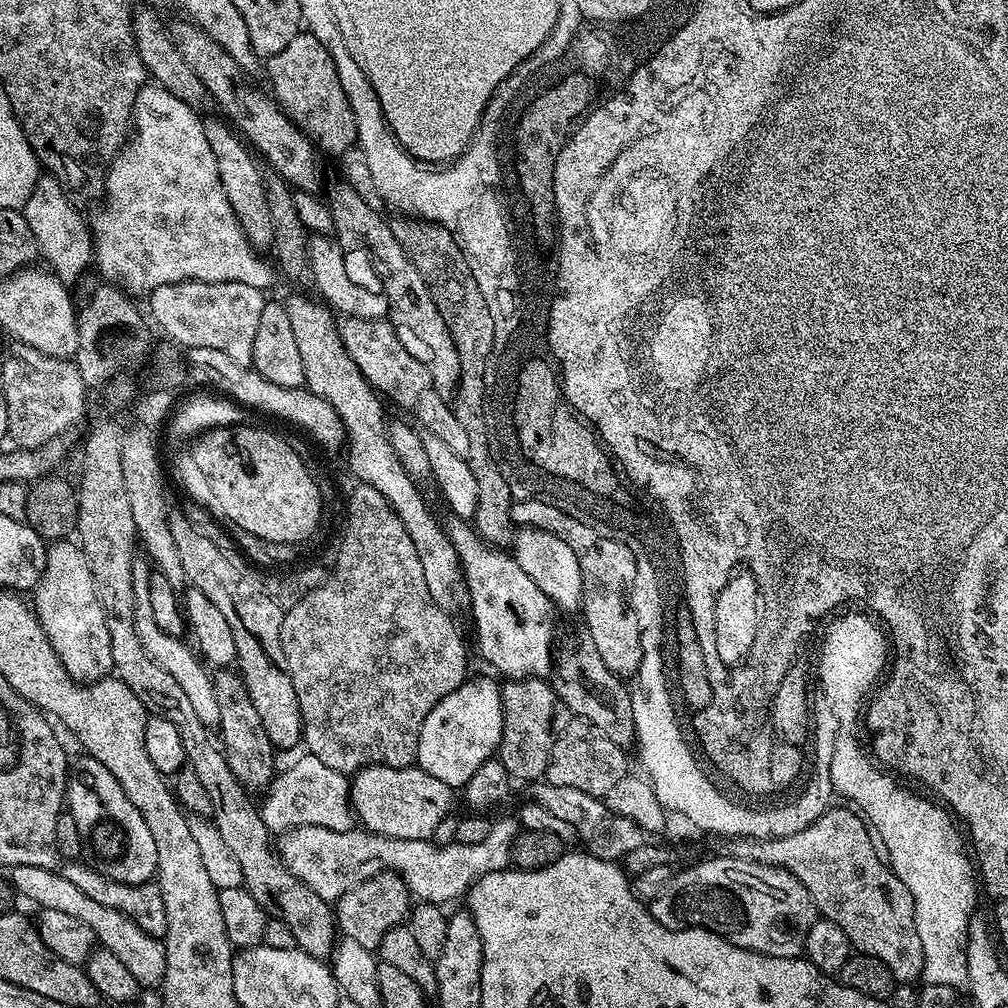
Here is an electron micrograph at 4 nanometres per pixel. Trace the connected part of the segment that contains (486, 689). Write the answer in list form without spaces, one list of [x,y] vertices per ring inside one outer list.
[[[488,676],[465,679],[454,694],[446,694],[422,722],[418,738],[416,764],[434,774],[434,778],[446,782],[453,790],[463,789],[474,778],[474,770],[482,762],[493,759],[499,753],[502,738],[501,685]]]

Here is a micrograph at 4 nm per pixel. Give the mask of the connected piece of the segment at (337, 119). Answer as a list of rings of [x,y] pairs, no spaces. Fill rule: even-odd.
[[[306,30],[300,31],[282,50],[282,54],[267,57],[271,95],[321,153],[340,156],[356,144],[356,123],[350,102],[338,82],[338,74],[326,46]]]

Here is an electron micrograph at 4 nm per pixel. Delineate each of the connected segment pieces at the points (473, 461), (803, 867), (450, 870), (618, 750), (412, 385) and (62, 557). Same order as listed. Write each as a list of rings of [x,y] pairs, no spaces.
[[[396,218],[391,221],[394,238],[406,250],[406,258],[414,262],[414,270],[422,274],[426,286],[430,290],[430,298],[434,298],[434,306],[438,306],[438,314],[442,314],[442,322],[446,322],[446,330],[450,330],[450,338],[454,338],[454,346],[458,348],[460,363],[460,384],[456,388],[454,407],[458,422],[470,437],[470,450],[466,457],[470,470],[474,470],[474,479],[478,482],[478,510],[474,527],[481,540],[501,550],[507,549],[514,535],[514,501],[510,486],[496,484],[496,460],[488,460],[488,448],[484,448],[484,424],[480,424],[480,368],[486,370],[488,357],[494,346],[494,318],[490,318],[490,306],[486,306],[486,298],[482,290],[478,290],[478,282],[474,282],[474,274],[450,230],[433,224],[430,220],[412,218]]]
[[[847,806],[839,807],[829,807],[813,824],[808,824],[789,836],[733,839],[731,855],[740,860],[752,860],[756,864],[784,868],[794,874],[798,882],[806,886],[810,898],[816,904],[817,913],[823,919],[842,926],[846,938],[857,953],[864,953],[884,962],[893,972],[897,985],[912,984],[916,979],[919,981],[924,975],[924,951],[922,938],[918,938],[916,933],[914,898],[882,859],[864,817],[852,812]]]
[[[515,815],[504,816],[501,820],[498,818],[492,820],[490,834],[482,842],[469,845],[455,842],[442,846],[433,844],[431,839],[395,840],[389,836],[379,836],[376,832],[359,831],[339,832],[312,825],[291,828],[279,837],[278,855],[280,861],[290,870],[290,874],[294,874],[294,878],[306,882],[306,886],[310,886],[310,890],[314,890],[314,894],[318,894],[318,898],[329,902],[339,900],[342,894],[354,890],[359,884],[365,884],[370,878],[379,876],[381,872],[394,872],[404,881],[409,893],[417,901],[444,906],[447,900],[456,900],[459,896],[461,899],[468,889],[486,874],[505,871],[512,864],[512,848],[522,829],[519,819]]]
[[[574,718],[554,742],[546,780],[554,786],[572,786],[592,796],[607,797],[608,792],[614,790],[614,785],[629,771],[624,752],[625,749],[610,742],[610,738],[606,738],[606,734],[598,730],[598,726],[586,719]]]
[[[347,317],[339,325],[340,341],[346,346],[346,354],[354,358],[358,370],[368,379],[368,385],[376,389],[381,397],[393,400],[408,410],[415,409],[418,398],[430,387],[430,374],[418,358],[413,358],[402,346],[394,326],[387,318],[354,318]]]
[[[71,539],[49,543],[47,549],[44,573],[34,589],[35,614],[48,636],[50,646],[54,646],[66,674],[70,674],[72,680],[103,680],[113,671],[110,630],[106,630],[102,602],[96,593],[94,574],[90,574],[88,559],[84,557],[79,543]]]

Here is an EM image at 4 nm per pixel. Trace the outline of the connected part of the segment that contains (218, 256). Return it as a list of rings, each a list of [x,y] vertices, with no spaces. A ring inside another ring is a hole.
[[[148,82],[138,90],[132,128],[130,139],[108,167],[102,197],[104,205],[90,216],[94,264],[97,269],[100,267],[104,275],[101,277],[133,298],[144,298],[158,290],[158,286],[187,280],[242,282],[268,290],[273,265],[268,265],[260,257],[263,255],[252,247],[230,206],[230,198],[226,198],[226,190],[222,190],[218,162],[214,162],[214,150],[210,150],[210,142],[206,142],[201,113],[186,106],[182,98],[174,98],[174,94],[159,84]]]

